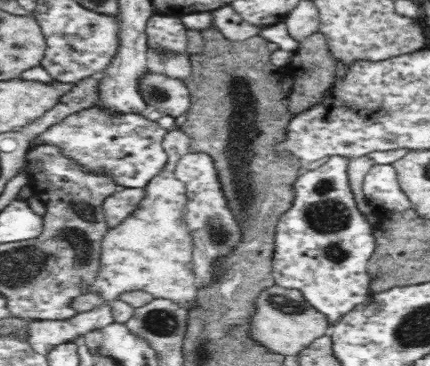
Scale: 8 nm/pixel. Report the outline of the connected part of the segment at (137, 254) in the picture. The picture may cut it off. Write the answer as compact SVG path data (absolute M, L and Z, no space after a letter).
M167 132L162 146L168 156L165 167L149 180L138 207L119 225L110 229L102 241L100 265L91 286L106 302L117 300L125 292L144 291L154 298L169 299L181 308L198 308L198 282L192 259L193 243L182 220L186 204L186 185L175 177L178 161L190 152L189 136Z

